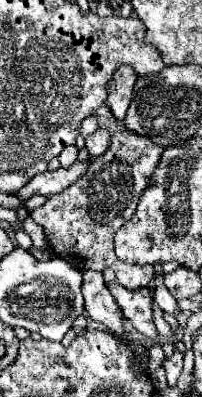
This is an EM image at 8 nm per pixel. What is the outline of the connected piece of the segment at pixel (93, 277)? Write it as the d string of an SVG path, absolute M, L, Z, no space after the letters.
M94 270L83 271L82 294L87 314L95 320L105 324L113 334L123 334L121 320L123 314L105 286L103 274Z

